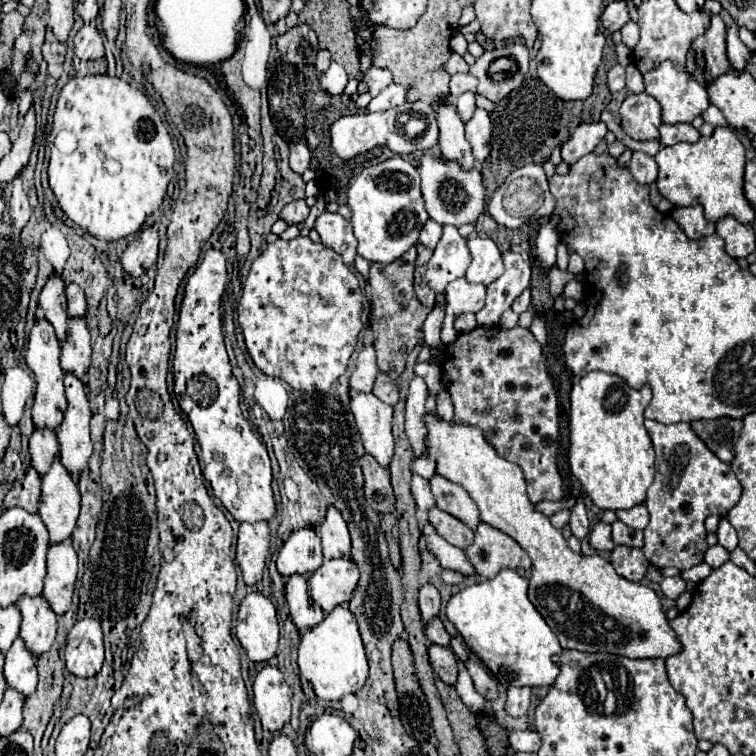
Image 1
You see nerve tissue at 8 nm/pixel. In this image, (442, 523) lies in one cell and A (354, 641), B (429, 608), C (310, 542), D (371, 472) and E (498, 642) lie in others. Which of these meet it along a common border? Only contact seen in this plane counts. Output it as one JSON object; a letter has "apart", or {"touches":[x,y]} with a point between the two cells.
{"A":"apart","B":"apart","C":"apart","D":"apart","E":"apart"}

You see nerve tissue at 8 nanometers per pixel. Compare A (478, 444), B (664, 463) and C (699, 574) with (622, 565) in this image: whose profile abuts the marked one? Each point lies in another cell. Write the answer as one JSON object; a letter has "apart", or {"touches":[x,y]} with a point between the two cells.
{"A":{"touches":[622,575]},"B":{"touches":[645,555]},"C":"apart"}

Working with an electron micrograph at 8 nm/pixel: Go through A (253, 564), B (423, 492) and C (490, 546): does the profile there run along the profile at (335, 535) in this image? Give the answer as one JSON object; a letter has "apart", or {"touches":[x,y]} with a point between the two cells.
{"A":"apart","B":"apart","C":"apart"}

